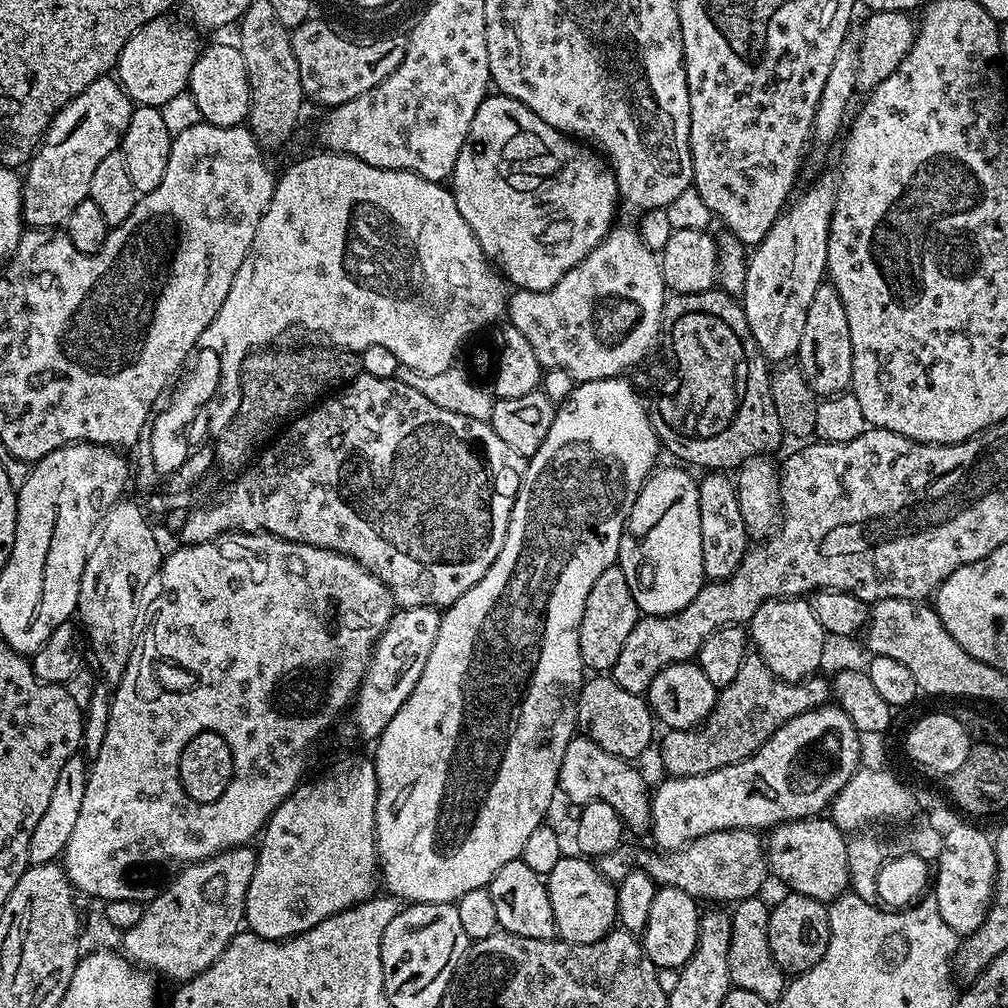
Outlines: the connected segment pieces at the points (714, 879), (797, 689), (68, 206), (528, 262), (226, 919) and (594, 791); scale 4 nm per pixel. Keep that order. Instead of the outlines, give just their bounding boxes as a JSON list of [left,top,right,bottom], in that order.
[[596,828,770,902],[660,654,830,777],[22,76,133,228],[450,94,618,292],[123,846,257,982],[558,734,652,829]]

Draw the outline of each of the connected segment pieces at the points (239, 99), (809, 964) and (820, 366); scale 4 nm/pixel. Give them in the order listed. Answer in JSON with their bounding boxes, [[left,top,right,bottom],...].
[[187,44,249,126],[768,894,830,974],[798,282,852,398]]

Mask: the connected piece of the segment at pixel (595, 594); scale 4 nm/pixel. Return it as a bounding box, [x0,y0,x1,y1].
[580,567,641,674]

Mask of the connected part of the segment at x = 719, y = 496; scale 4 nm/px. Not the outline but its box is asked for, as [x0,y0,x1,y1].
[698,474,750,581]

